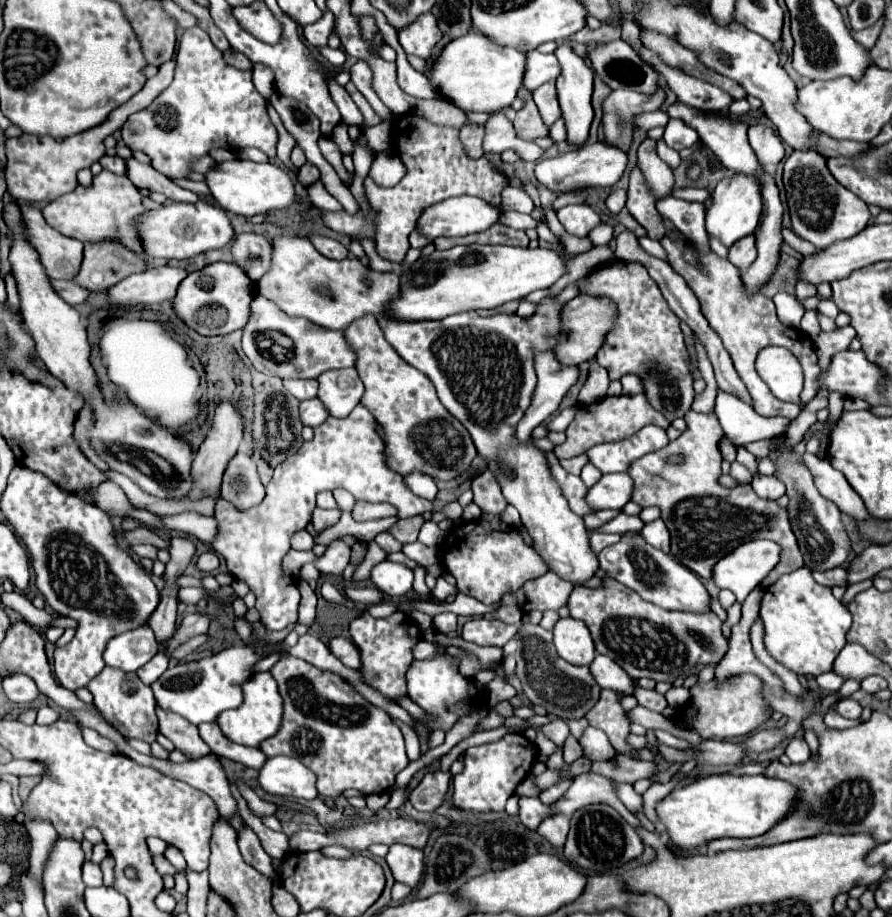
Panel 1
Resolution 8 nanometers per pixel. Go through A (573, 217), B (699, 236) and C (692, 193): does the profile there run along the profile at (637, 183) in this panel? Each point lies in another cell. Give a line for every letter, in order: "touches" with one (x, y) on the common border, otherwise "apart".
A: apart
B: touches (657, 210)
C: apart

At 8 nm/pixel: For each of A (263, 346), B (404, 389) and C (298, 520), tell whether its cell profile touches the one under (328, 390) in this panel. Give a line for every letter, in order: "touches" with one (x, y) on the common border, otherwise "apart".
A: touches (335, 368)
B: touches (361, 382)
C: touches (347, 415)

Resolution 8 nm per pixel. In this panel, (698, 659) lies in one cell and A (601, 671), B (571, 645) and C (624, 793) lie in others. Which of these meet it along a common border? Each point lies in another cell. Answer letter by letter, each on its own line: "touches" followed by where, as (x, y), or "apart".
A: touches (616, 663)
B: touches (588, 629)
C: apart

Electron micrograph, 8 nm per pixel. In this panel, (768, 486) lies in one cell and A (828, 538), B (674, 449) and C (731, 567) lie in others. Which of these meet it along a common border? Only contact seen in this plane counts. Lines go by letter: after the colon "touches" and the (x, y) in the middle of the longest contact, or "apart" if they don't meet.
A: touches (781, 482)
B: touches (761, 497)
C: apart

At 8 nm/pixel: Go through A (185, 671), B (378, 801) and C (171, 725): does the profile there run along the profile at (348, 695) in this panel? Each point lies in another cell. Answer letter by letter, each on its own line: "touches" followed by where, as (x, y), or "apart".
A: touches (206, 722)
B: touches (378, 793)
C: touches (203, 739)

